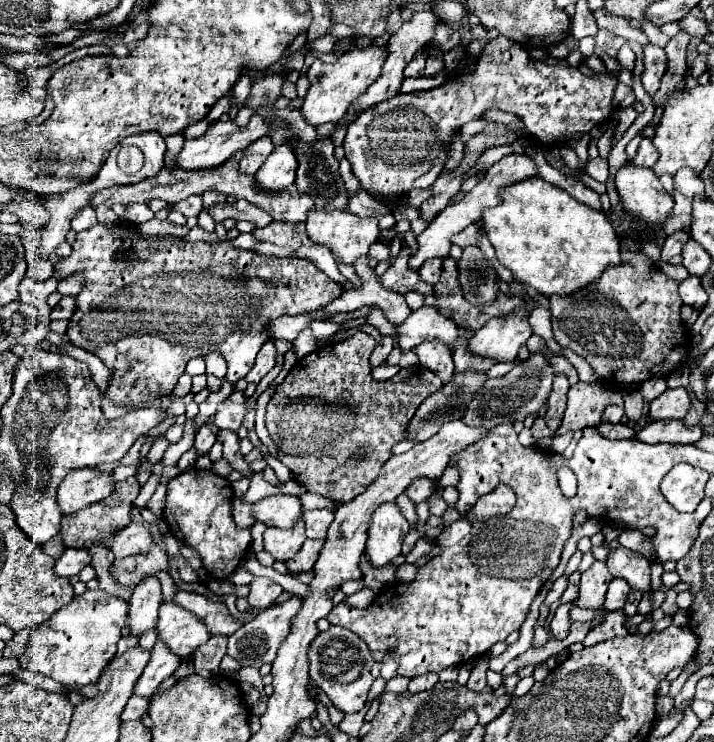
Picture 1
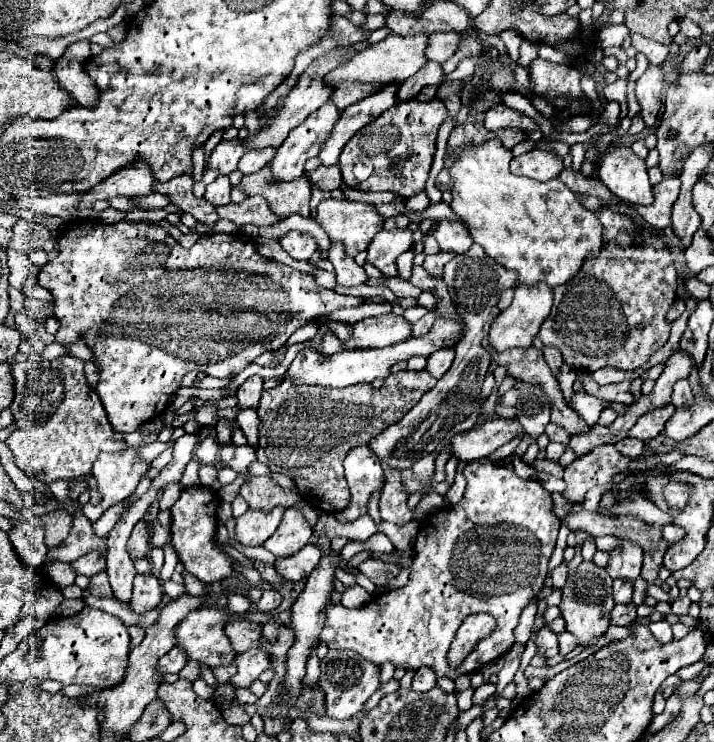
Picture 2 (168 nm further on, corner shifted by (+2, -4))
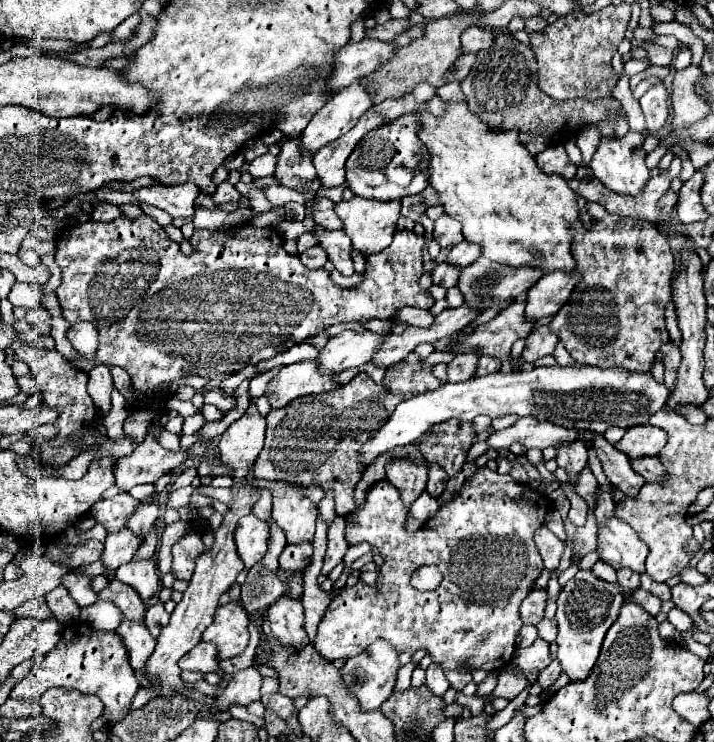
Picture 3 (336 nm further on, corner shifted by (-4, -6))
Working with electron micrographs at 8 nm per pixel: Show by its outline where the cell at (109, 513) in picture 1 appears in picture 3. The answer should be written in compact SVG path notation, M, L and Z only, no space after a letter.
M117 579L109 581L107 587L101 593L97 593L97 597L115 603L123 611L123 615L129 617L129 619L143 619L143 601L141 601L141 597L137 595L137 591L133 587L121 583Z

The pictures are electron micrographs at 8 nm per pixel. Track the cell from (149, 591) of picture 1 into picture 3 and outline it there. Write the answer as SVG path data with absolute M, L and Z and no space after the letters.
M153 559L131 561L127 565L121 565L115 571L115 579L119 579L121 583L131 585L139 593L139 597L143 601L151 601L159 593L159 589L161 589L157 563Z

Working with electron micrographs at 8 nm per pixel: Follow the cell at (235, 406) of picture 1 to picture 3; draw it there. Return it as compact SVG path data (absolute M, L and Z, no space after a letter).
M197 411L195 415L191 415L191 417L185 419L185 423L183 423L183 433L185 433L185 435L193 435L201 425L205 425L205 417L203 417L201 411Z

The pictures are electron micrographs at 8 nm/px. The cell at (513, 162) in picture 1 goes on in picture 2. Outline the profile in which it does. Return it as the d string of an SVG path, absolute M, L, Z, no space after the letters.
M533 149L511 161L513 175L525 175L525 177L531 177L537 181L555 179L561 171L563 171L563 159L557 157L555 153L543 151L543 149Z

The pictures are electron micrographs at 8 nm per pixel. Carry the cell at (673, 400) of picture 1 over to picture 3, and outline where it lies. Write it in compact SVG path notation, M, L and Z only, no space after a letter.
M635 425L625 431L623 439L615 443L619 451L629 457L643 457L643 455L659 455L659 451L667 443L667 433L653 425Z

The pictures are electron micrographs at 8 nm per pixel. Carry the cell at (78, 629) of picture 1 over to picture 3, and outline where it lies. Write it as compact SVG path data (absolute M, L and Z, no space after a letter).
M73 623L63 629L59 643L49 653L45 653L19 683L13 685L9 697L33 701L51 687L69 687L101 697L107 707L107 723L117 723L127 715L129 703L139 689L139 681L133 667L129 667L127 649L115 631L103 631L93 629L85 623Z

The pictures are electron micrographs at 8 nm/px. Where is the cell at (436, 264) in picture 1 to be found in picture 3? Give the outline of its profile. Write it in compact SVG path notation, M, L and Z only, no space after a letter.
M463 241L463 243L459 243L459 245L455 245L455 247L451 249L447 261L449 261L453 267L459 267L459 269L461 269L461 267L467 267L467 265L475 263L475 261L479 259L479 255L481 255L479 245L473 245L473 243Z

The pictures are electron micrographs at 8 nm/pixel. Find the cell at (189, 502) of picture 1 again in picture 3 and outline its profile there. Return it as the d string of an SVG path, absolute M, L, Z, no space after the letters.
M193 525L187 535L183 535L175 545L173 545L173 573L177 579L191 579L193 569L195 569L195 559L205 551L203 539L201 539L201 527Z

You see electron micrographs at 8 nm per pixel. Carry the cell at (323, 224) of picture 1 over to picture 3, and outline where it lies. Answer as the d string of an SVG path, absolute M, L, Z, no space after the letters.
M353 197L351 201L335 203L335 213L343 221L343 231L351 237L353 249L363 255L371 255L383 251L391 243L395 233L395 223L399 219L399 207L401 201L375 201L375 199L371 201L363 197Z

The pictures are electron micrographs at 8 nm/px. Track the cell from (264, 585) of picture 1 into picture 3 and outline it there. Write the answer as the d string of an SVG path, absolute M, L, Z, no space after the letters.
M277 599L273 607L267 609L267 619L271 623L273 635L279 637L283 645L299 649L311 643L303 629L303 605L295 603L295 599Z

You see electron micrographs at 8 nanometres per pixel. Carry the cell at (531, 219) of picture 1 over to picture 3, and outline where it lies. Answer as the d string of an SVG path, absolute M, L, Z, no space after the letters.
M423 103L415 115L421 121L421 141L431 153L429 183L439 193L445 213L463 225L465 239L479 245L483 257L515 269L529 265L541 269L543 275L553 271L571 273L575 269L575 257L571 253L573 235L587 231L579 219L577 195L561 175L545 175L539 171L533 155L519 143L517 129L503 133L489 129L467 109L467 103L447 103L443 117L433 117Z

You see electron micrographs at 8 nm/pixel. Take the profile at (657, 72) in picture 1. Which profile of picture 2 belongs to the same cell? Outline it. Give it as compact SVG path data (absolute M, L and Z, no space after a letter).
M649 65L647 71L637 79L635 93L645 125L653 127L663 105L663 75L657 65Z

